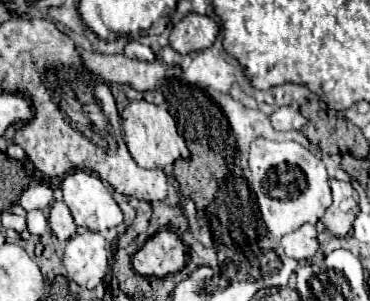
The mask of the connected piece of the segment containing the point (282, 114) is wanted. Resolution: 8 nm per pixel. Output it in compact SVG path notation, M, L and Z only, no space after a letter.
M279 107L273 115L271 115L271 125L279 131L279 133L291 133L281 131L301 131L307 125L307 119L293 107Z

